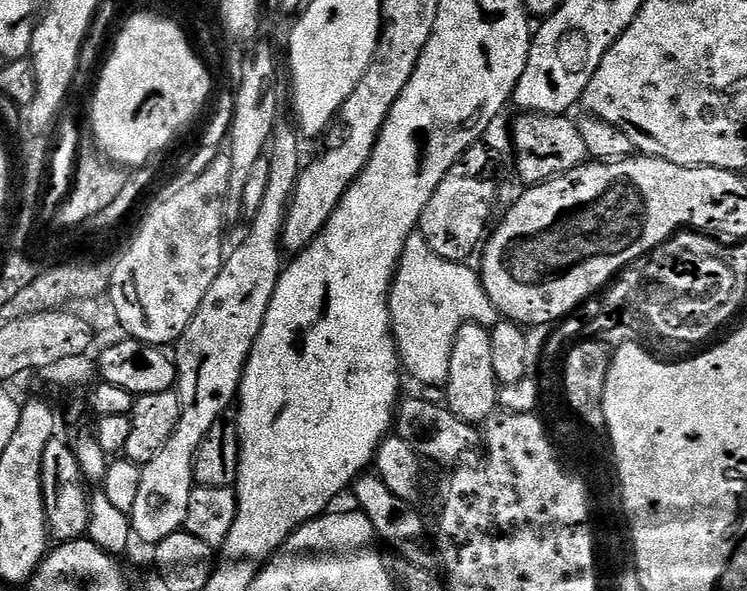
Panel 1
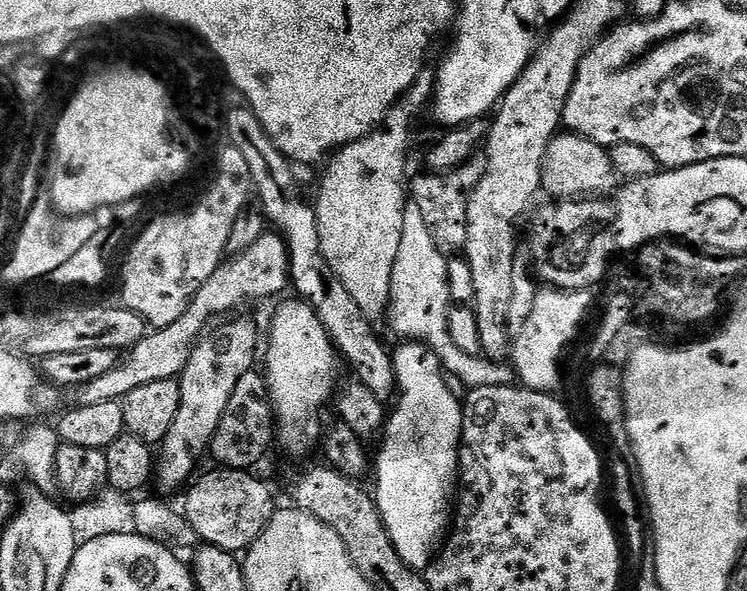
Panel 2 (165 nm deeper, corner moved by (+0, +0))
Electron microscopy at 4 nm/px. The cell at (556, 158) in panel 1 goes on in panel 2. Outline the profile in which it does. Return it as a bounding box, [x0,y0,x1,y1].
[540,134,618,200]

